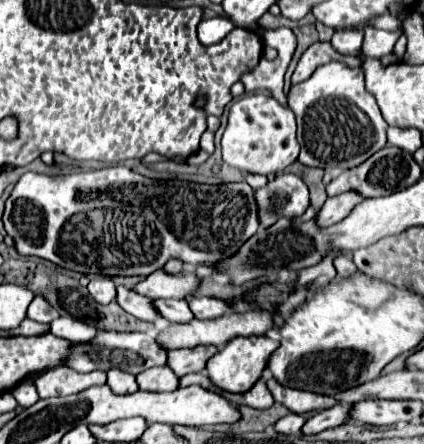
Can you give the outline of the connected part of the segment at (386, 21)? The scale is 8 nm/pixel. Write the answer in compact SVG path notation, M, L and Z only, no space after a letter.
M380 16L380 18L374 18L372 26L378 26L382 30L398 30L402 26L402 22L394 16Z

